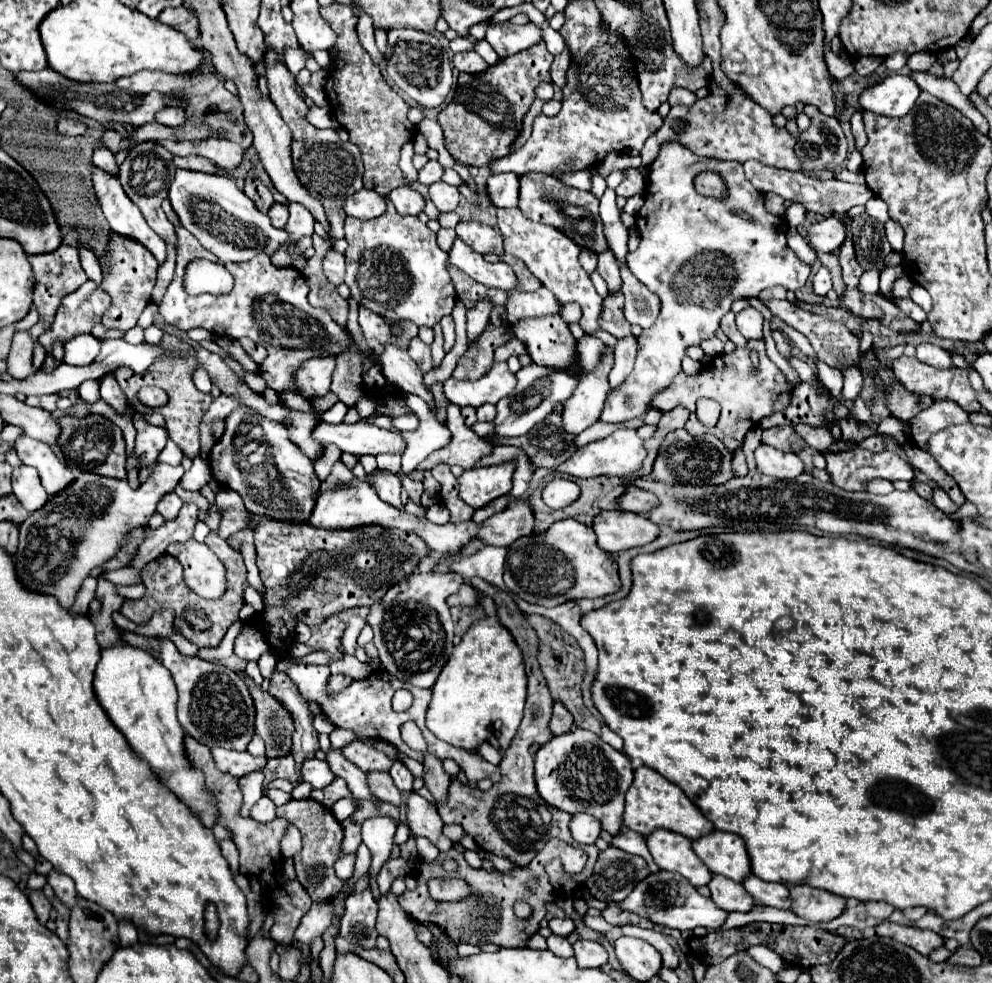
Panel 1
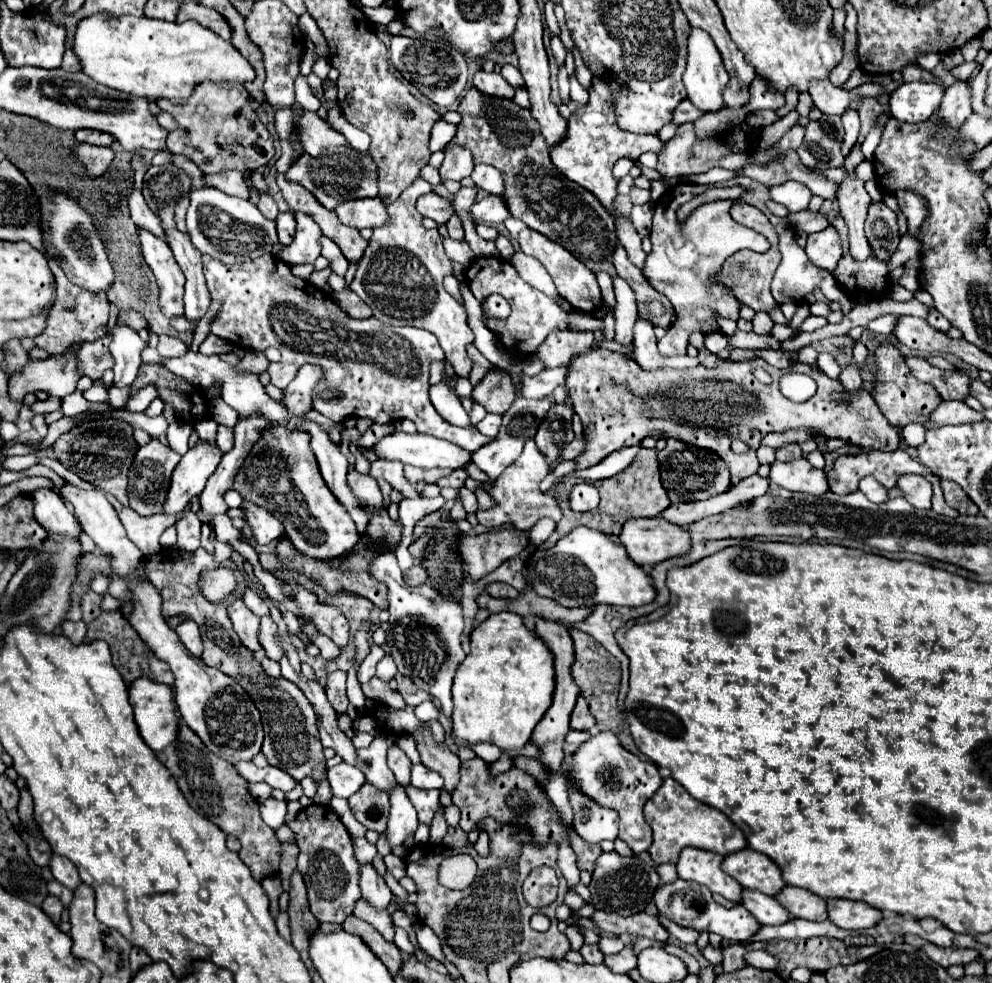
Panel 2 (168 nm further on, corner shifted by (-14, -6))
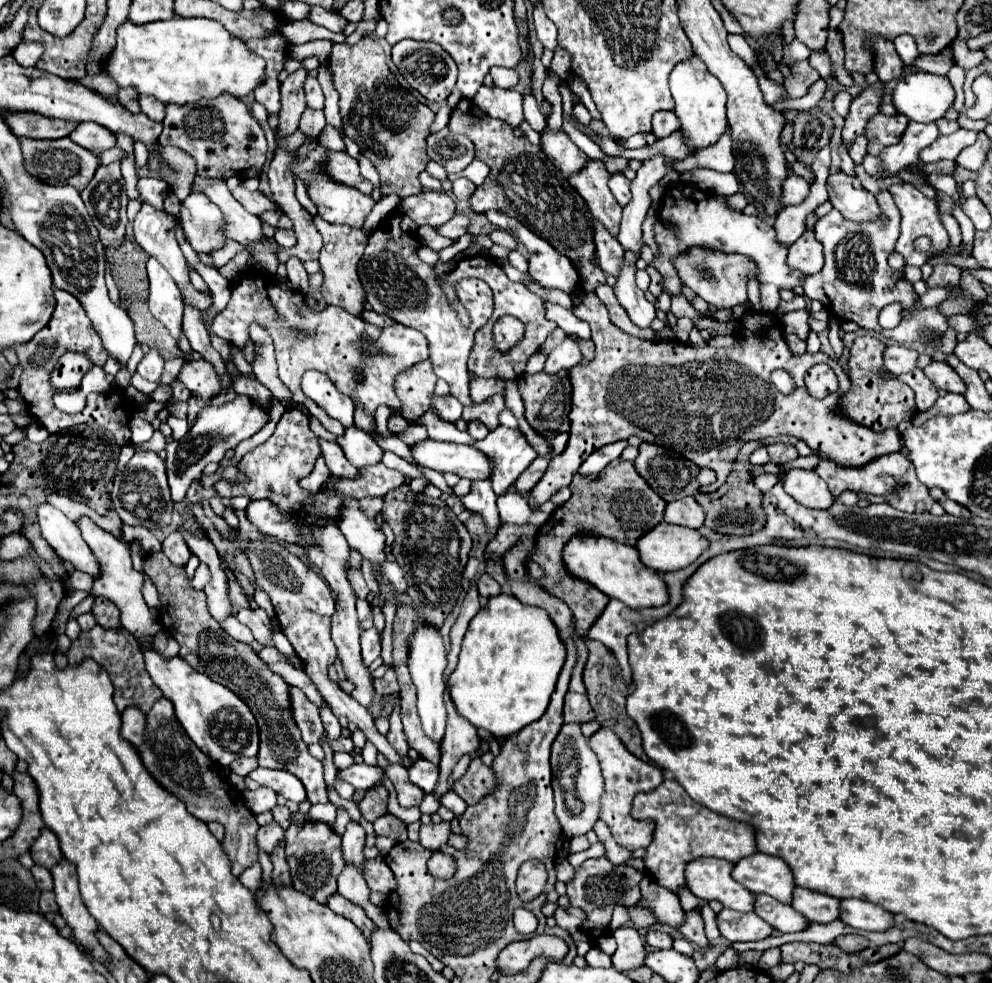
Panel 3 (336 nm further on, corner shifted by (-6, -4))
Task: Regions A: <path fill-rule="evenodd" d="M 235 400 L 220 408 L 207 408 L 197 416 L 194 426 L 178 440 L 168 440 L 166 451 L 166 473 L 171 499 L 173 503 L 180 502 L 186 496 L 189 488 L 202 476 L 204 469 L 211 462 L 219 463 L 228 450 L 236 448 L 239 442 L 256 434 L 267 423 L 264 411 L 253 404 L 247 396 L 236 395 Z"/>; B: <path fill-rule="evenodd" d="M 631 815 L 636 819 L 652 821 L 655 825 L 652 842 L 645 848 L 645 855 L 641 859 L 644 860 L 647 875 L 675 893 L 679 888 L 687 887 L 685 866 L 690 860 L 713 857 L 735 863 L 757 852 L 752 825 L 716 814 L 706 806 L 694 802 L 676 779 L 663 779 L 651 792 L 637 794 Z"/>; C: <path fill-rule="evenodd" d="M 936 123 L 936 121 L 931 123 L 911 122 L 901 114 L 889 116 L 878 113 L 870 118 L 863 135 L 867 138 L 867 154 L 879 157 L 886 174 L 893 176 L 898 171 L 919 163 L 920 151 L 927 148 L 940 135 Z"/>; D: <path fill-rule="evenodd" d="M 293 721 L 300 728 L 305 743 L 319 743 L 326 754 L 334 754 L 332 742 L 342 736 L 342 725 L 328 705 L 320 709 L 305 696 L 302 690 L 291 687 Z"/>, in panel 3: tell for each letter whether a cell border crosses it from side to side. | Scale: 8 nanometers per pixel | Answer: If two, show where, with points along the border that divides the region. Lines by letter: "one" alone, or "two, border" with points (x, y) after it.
A: one
B: one
C: two, border (909, 121), (900, 138), (895, 143), (889, 145), (879, 157)
D: two, border (319, 709), (318, 714), (322, 725), (319, 743)

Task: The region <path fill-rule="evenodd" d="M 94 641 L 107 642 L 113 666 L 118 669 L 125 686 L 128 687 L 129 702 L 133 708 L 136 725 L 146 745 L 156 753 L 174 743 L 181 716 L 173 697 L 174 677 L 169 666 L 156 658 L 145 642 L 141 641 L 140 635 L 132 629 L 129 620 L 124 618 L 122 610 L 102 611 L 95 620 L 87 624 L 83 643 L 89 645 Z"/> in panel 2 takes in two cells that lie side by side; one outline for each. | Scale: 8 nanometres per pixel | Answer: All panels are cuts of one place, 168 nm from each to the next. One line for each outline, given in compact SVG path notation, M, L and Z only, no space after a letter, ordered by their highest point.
M122 610L102 611L95 620L87 624L87 632L83 638L83 643L89 645L94 641L107 642L112 655L113 666L118 669L121 678L124 679L125 686L128 688L140 677L148 678L149 681L157 682L159 685L173 687L174 677L169 666L156 658L156 655L150 651L145 642L141 641L140 635L132 629L129 620L124 618Z
M140 677L128 688L128 693L139 734L146 745L156 753L174 743L178 722L181 720L173 697L174 690L169 686L159 685L157 682L149 681L148 678Z

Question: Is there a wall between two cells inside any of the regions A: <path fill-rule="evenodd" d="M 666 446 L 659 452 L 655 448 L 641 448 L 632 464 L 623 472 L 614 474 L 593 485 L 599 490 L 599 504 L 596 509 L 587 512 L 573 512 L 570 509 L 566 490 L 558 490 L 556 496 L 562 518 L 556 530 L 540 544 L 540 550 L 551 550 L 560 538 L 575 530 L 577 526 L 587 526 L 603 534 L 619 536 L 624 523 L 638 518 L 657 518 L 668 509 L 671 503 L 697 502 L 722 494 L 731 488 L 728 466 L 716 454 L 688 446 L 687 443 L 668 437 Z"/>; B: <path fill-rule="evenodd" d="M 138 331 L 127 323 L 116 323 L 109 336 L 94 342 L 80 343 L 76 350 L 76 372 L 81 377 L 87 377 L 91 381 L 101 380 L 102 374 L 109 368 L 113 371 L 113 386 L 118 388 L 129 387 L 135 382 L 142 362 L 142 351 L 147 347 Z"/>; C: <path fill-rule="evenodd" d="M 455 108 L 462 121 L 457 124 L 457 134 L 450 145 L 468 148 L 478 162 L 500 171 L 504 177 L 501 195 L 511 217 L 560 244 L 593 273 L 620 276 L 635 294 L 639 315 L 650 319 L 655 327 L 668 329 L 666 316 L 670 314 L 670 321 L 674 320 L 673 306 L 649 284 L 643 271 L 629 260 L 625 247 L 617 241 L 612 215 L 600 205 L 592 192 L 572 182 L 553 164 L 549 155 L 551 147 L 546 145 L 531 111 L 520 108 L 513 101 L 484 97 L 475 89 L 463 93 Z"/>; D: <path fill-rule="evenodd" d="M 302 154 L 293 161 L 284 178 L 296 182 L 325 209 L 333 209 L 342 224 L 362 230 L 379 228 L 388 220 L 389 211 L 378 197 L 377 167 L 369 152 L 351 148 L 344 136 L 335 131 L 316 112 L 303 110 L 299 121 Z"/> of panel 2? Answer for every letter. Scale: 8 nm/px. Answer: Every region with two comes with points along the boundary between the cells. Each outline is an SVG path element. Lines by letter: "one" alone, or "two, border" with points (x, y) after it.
A: two, border (657, 452), (656, 459), (659, 468), (659, 479), (671, 502)
B: two, border (109, 335), (108, 352), (112, 359), (111, 368)
C: two, border (618, 242), (612, 250), (611, 258), (611, 264), (617, 274)
D: two, border (376, 197), (360, 197), (341, 201), (332, 208)

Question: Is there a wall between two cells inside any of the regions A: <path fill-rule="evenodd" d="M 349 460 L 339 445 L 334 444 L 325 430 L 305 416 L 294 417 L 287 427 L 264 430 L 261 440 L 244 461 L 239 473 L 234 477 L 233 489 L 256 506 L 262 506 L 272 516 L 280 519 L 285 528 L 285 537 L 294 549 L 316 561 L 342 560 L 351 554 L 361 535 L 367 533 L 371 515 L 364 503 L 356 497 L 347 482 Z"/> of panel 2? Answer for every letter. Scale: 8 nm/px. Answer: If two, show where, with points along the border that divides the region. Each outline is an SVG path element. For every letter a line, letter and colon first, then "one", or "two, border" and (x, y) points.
A: two, border (286, 428), (302, 429), (309, 434), (310, 447), (324, 483), (361, 534)

